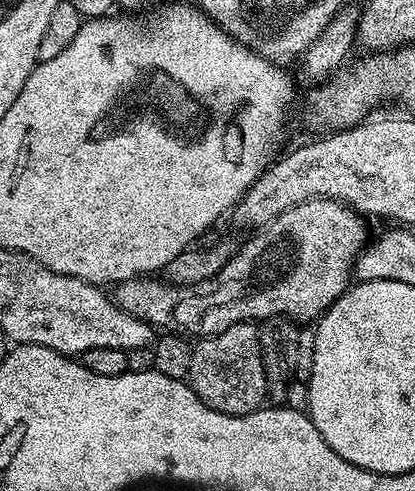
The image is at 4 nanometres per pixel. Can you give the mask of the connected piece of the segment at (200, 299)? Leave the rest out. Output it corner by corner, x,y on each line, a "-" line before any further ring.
314,197
305,203
297,203
270,225
252,232
248,236
251,238
236,248
225,267
208,281
202,281
200,285
175,288
170,281
155,275
132,277
131,280
121,281
114,286
113,300
125,312
156,327
162,326
163,305
167,305
172,319
180,325
178,328
187,335
196,333
195,337
199,339
225,331
231,324
239,321
263,323
268,319
294,319
299,323
311,320
314,322
352,284
355,261
369,241
367,225
362,220
366,221
351,206
336,201
334,197

